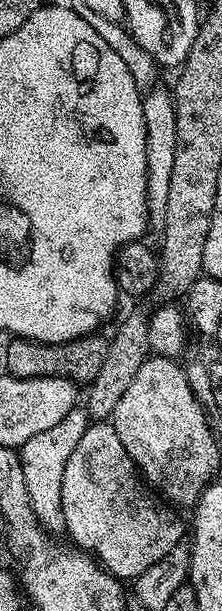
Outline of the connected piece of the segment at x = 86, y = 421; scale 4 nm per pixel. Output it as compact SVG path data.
M76 407L68 414L64 414L64 418L56 422L56 426L42 431L41 434L35 434L21 446L24 486L28 490L30 505L43 528L51 534L61 533L66 527L60 498L60 486L64 486L64 466L68 466L72 450L76 450L80 437L84 435L84 430L91 422L90 417L86 415L85 407Z

